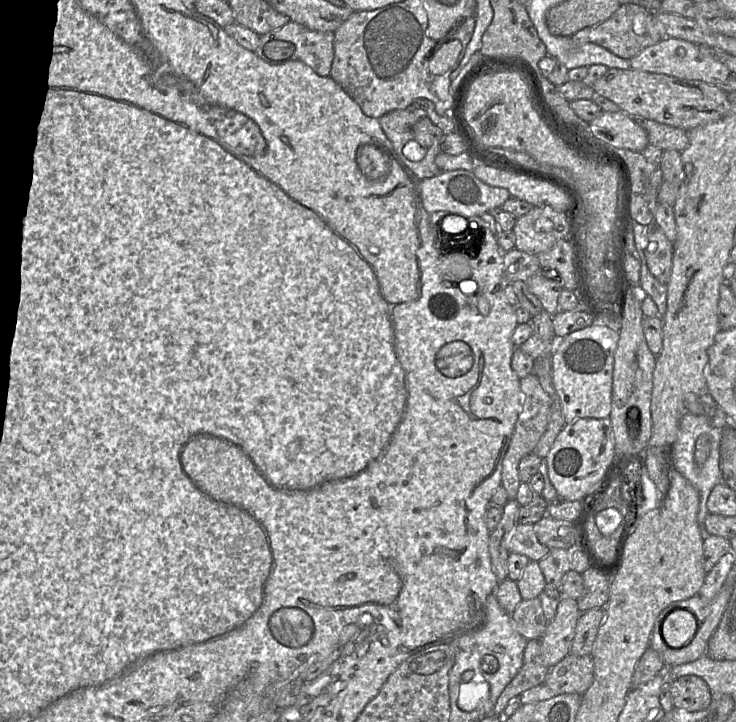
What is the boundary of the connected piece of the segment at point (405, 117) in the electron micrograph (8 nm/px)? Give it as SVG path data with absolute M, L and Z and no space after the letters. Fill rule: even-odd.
M409 107L386 113L378 120L398 159L415 179L422 180L440 172L435 158L442 151L445 134L429 119L425 111Z

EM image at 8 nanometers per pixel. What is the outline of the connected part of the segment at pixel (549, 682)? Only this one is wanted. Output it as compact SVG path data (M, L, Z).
M566 655L550 668L545 683L554 693L583 696L594 680L592 655Z

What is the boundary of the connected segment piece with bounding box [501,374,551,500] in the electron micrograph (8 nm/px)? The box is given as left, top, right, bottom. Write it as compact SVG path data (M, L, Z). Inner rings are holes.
M530 374L520 379L520 385L524 394L523 409L516 421L510 445L502 462L501 485L506 489L509 500L516 499L519 485L521 483L518 472L519 462L526 454L533 452L540 438L546 431L551 408L551 399L544 391L535 374Z

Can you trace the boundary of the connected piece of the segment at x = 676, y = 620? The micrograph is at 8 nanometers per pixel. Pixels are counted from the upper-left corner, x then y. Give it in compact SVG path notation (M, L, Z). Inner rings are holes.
M678 610L669 614L662 625L664 640L672 648L681 648L687 645L696 631L696 619L687 610Z

